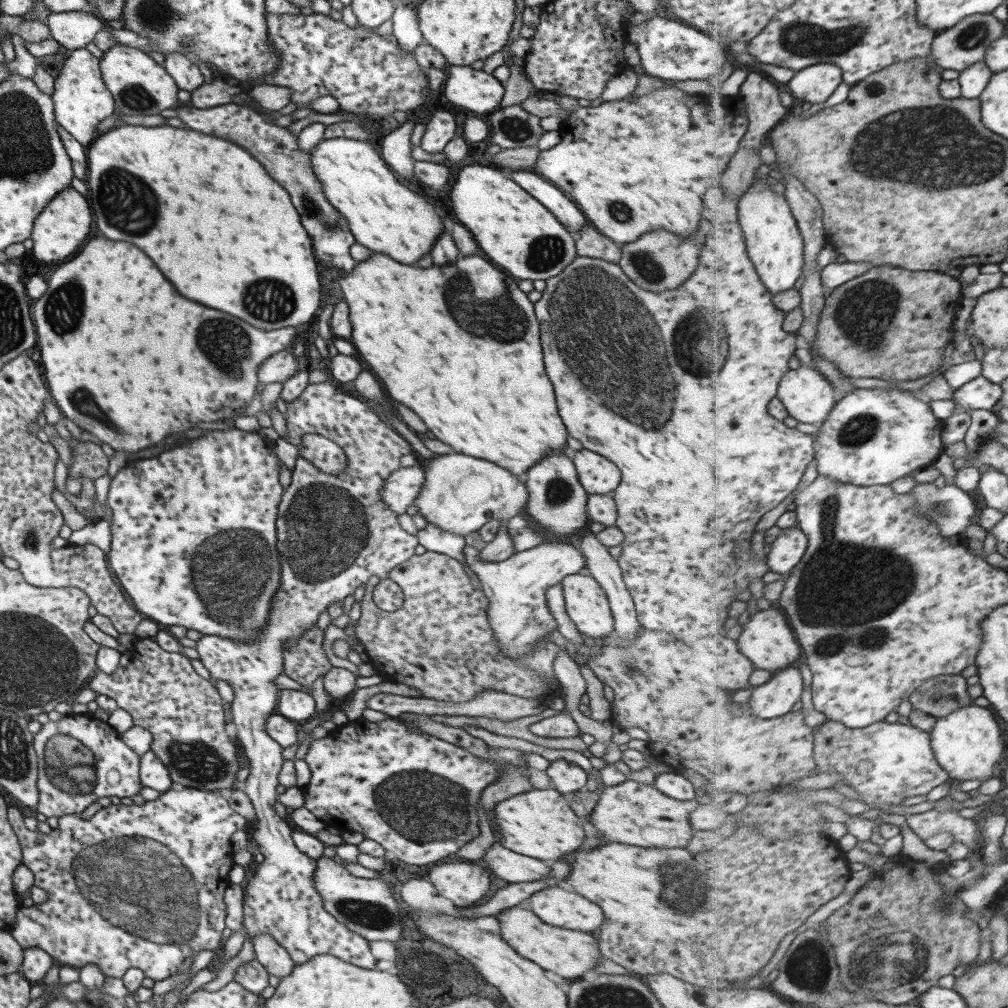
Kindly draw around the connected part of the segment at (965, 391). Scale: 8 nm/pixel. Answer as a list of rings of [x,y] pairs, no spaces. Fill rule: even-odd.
[[[981,375],[956,389],[954,400],[959,406],[958,411],[967,409],[993,410],[1001,400],[1003,393],[1002,385],[991,382],[987,377]]]

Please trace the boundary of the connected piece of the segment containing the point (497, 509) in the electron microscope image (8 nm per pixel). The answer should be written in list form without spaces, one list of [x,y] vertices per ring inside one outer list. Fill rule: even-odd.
[[[463,453],[431,457],[423,470],[424,483],[412,504],[417,508],[417,515],[433,528],[461,538],[479,531],[489,520],[504,521],[520,515],[528,497],[521,476],[516,477],[497,464]]]

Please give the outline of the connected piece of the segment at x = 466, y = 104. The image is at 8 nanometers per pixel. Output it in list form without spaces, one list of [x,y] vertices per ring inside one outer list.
[[[450,66],[443,86],[443,96],[452,105],[471,112],[497,110],[503,100],[504,88],[492,74],[468,66]]]

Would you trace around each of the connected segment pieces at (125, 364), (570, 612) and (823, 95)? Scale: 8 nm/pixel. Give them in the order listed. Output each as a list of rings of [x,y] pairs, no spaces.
[[[91,238],[77,255],[54,268],[47,280],[45,292],[33,304],[31,316],[33,316],[36,344],[40,351],[41,362],[38,365],[44,372],[42,376],[45,376],[44,383],[48,388],[50,400],[63,416],[69,418],[80,429],[89,432],[95,441],[108,444],[114,451],[122,450],[127,453],[139,452],[147,446],[161,442],[165,436],[181,434],[199,422],[236,418],[236,413],[241,408],[245,408],[255,394],[255,386],[259,384],[256,375],[258,366],[268,356],[286,348],[290,349],[296,331],[295,326],[270,331],[259,330],[241,322],[235,316],[227,316],[223,312],[203,308],[201,304],[181,298],[171,288],[171,284],[161,276],[155,264],[147,256],[143,256],[143,252],[139,252],[139,248],[127,242],[111,242],[107,238]]]
[[[590,575],[565,576],[559,584],[565,612],[579,633],[600,639],[614,630],[607,597]]]
[[[815,64],[797,72],[787,84],[797,100],[818,104],[829,100],[843,81],[843,70],[838,65]]]

